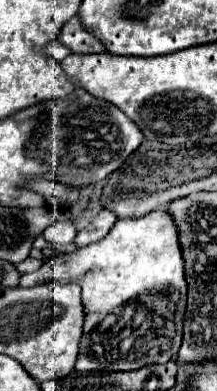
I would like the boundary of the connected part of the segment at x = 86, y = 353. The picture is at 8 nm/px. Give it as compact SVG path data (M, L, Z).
M165 208L149 212L141 218L119 218L103 240L81 248L81 268L73 274L71 282L81 286L85 312L79 358L75 362L77 372L125 372L147 364L165 364L177 356L183 338L187 282L183 278L183 258L177 242L177 226Z

